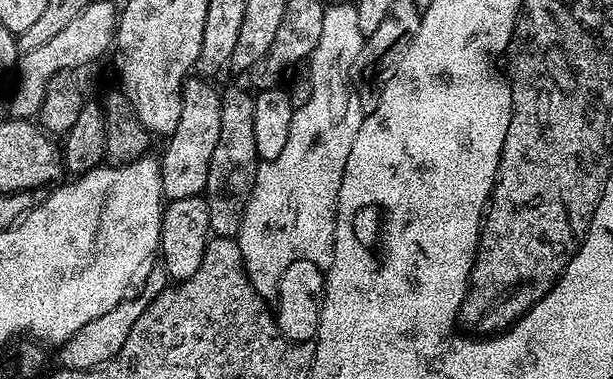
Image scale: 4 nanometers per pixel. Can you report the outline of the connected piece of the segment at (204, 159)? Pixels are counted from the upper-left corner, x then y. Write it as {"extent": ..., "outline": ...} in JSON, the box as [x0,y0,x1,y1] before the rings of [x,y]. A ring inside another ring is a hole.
{"extent":[160,76,222,201],"outline":[[[190,76],[182,83],[180,124],[165,139],[166,151],[160,154],[162,163],[162,193],[169,201],[197,198],[208,184],[208,164],[216,140],[220,140],[220,104],[222,96],[213,81]]]}

